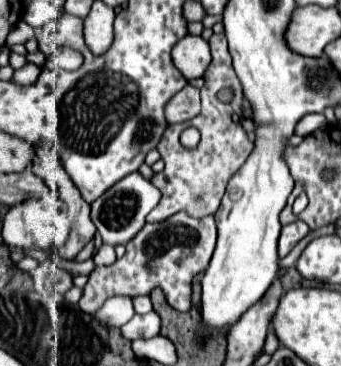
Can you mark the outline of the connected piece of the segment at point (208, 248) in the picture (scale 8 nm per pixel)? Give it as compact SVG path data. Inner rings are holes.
M175 213L175 217L169 217L163 223L145 225L127 243L127 253L121 259L117 259L109 267L95 267L91 271L79 307L85 313L93 313L95 309L99 309L99 305L103 305L107 297L149 295L155 287L159 287L163 289L167 303L175 311L187 312L192 306L192 279L197 273L207 269L215 249L215 239L217 239L217 227L213 215L203 219L193 219L187 213ZM146 240L147 259L144 255Z

